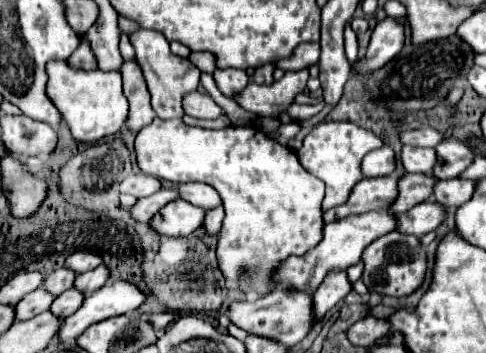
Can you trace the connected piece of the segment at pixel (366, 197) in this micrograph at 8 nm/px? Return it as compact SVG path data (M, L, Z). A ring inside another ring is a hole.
M404 170L394 172L390 176L384 176L384 178L360 180L352 188L348 202L334 206L330 210L324 210L322 220L332 222L332 220L344 218L348 214L362 214L362 212L370 212L370 210L388 208L388 202L392 202L392 198L396 198L396 182L402 176L402 172Z

